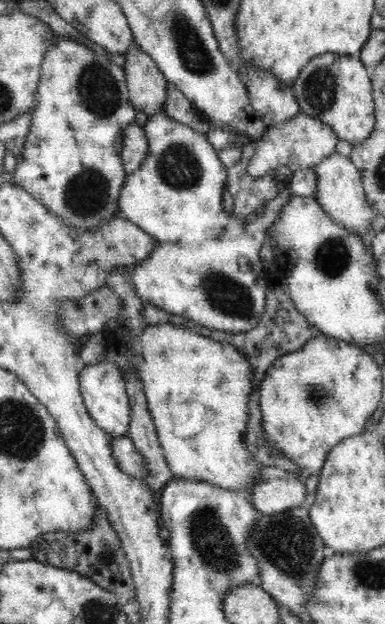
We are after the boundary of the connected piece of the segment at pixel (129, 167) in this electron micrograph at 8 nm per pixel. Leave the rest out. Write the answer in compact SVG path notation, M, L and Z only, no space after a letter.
M131 122L123 128L121 161L127 174L133 174L141 168L141 162L149 154L149 144L145 129L138 123Z

